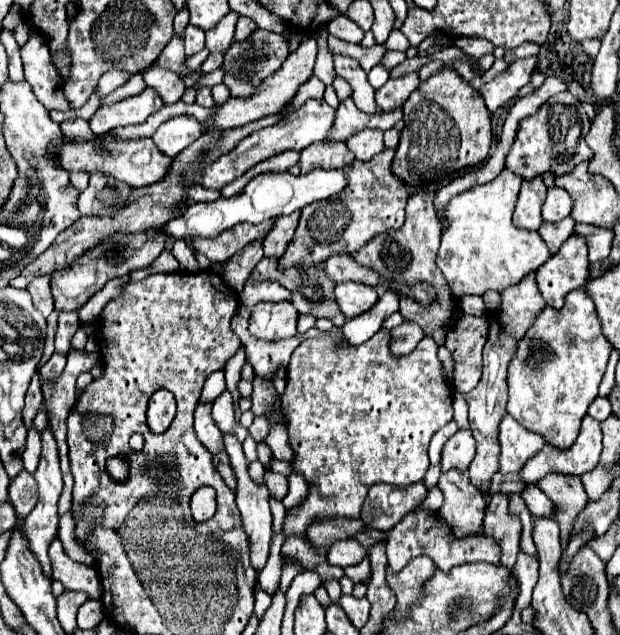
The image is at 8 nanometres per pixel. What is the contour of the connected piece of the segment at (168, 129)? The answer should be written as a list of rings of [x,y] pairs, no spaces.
[[[179,115],[165,121],[153,133],[153,141],[159,147],[159,151],[163,151],[169,157],[175,157],[185,147],[189,147],[201,135],[201,131],[203,127],[193,115]]]

